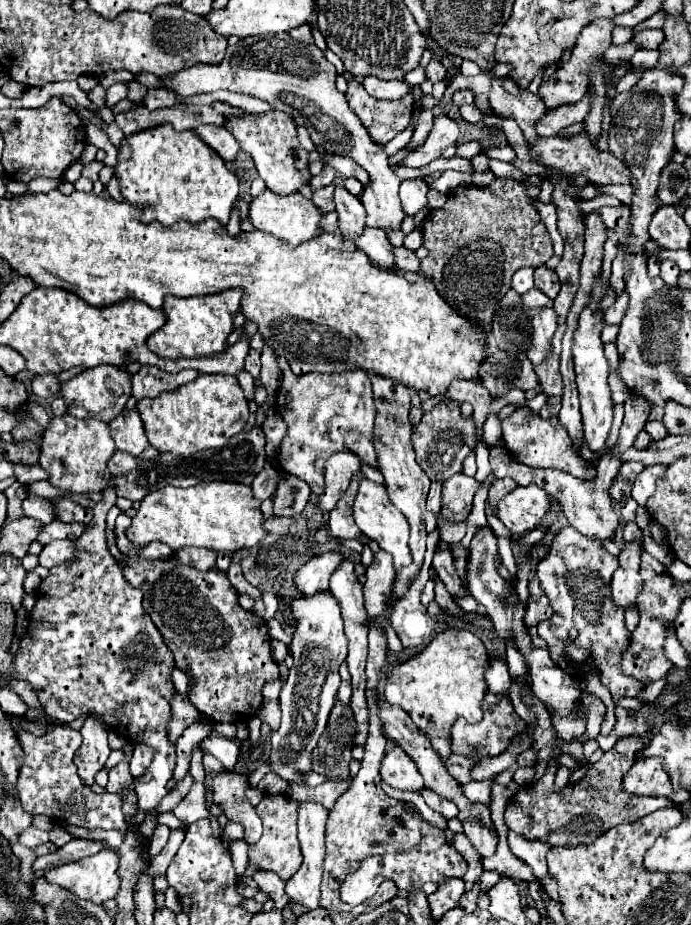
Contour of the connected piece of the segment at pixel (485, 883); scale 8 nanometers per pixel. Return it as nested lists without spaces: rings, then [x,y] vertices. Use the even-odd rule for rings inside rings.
[[[483,871],[483,875],[479,877],[479,887],[481,887],[481,891],[487,893],[491,887],[495,887],[495,885],[499,883],[501,877],[503,877],[503,875],[497,873],[497,871]]]

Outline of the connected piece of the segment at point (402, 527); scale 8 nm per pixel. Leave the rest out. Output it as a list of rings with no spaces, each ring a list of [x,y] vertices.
[[[363,479],[363,483],[359,485],[359,493],[355,497],[355,511],[353,511],[353,519],[357,523],[357,527],[373,541],[377,541],[377,545],[381,547],[381,551],[389,553],[393,557],[393,567],[395,571],[399,571],[401,567],[407,567],[411,563],[411,553],[407,547],[409,541],[409,527],[407,527],[407,519],[401,515],[401,511],[389,503],[387,499],[387,487],[385,485],[377,485],[369,479]]]

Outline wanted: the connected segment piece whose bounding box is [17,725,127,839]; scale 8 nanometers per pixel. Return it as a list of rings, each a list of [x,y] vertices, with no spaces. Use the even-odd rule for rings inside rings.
[[[49,725],[47,735],[35,737],[27,731],[19,731],[19,743],[25,751],[25,761],[19,769],[19,797],[21,805],[31,815],[47,815],[57,825],[77,825],[87,829],[115,829],[125,839],[125,817],[121,811],[121,797],[113,793],[93,793],[77,775],[73,763],[75,751],[81,747],[81,733],[61,725]]]

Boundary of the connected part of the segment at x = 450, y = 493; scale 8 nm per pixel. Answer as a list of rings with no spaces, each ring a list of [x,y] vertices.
[[[463,473],[453,475],[451,479],[443,481],[441,489],[441,515],[445,523],[461,523],[469,517],[473,507],[473,495],[479,489],[479,481],[467,477]]]

